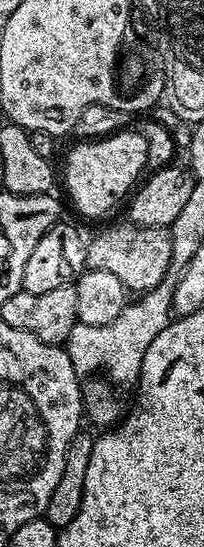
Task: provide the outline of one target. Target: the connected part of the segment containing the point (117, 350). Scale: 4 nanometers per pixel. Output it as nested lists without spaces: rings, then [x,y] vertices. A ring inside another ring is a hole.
[[[164,281],[160,287],[151,291],[142,292],[136,301],[128,302],[127,306],[113,317],[105,325],[85,325],[78,322],[73,325],[73,333],[69,333],[65,344],[65,350],[69,353],[69,361],[73,361],[73,369],[81,377],[87,377],[94,371],[104,371],[106,378],[112,384],[131,383],[134,384],[139,377],[141,361],[145,357],[145,349],[153,345],[157,333],[165,329],[172,322],[173,312],[171,310],[171,292],[173,290],[170,282]]]

